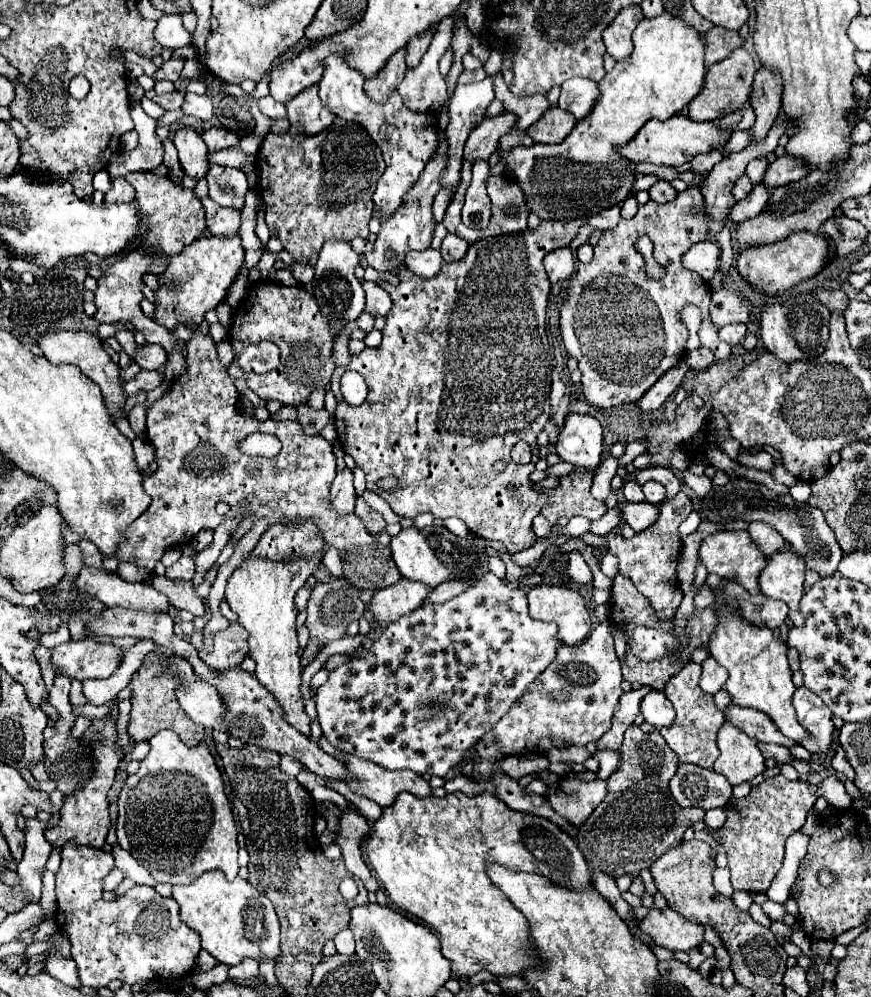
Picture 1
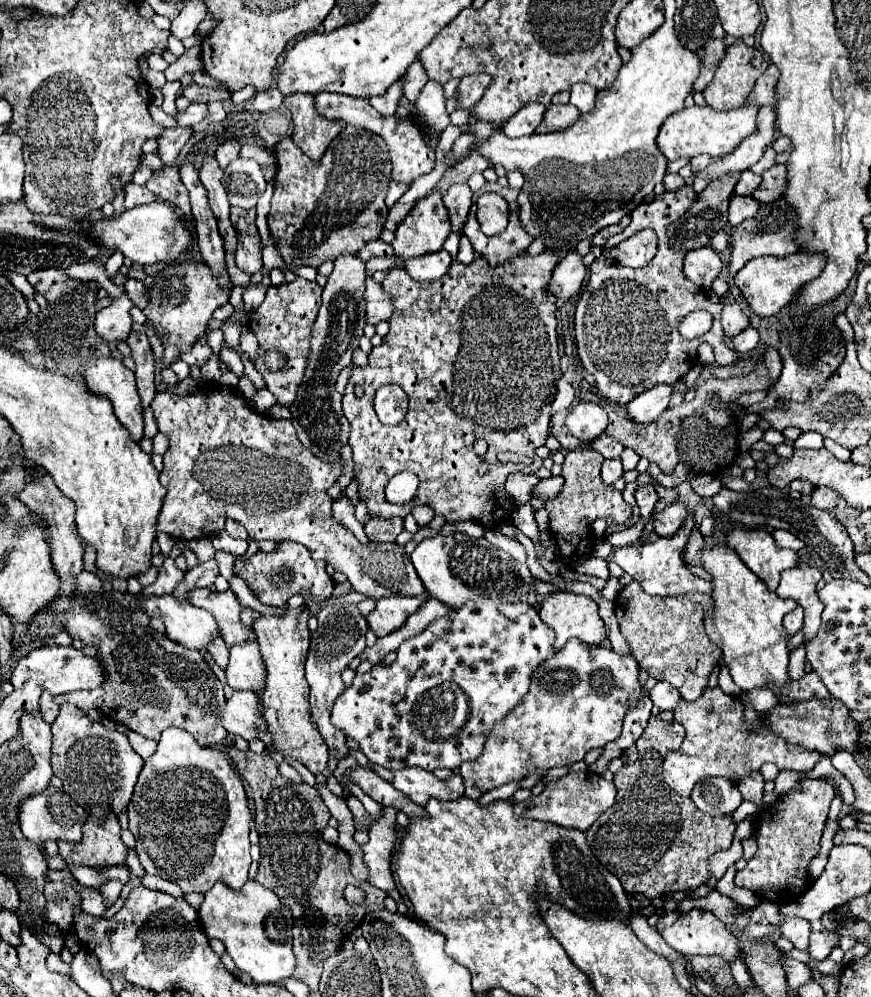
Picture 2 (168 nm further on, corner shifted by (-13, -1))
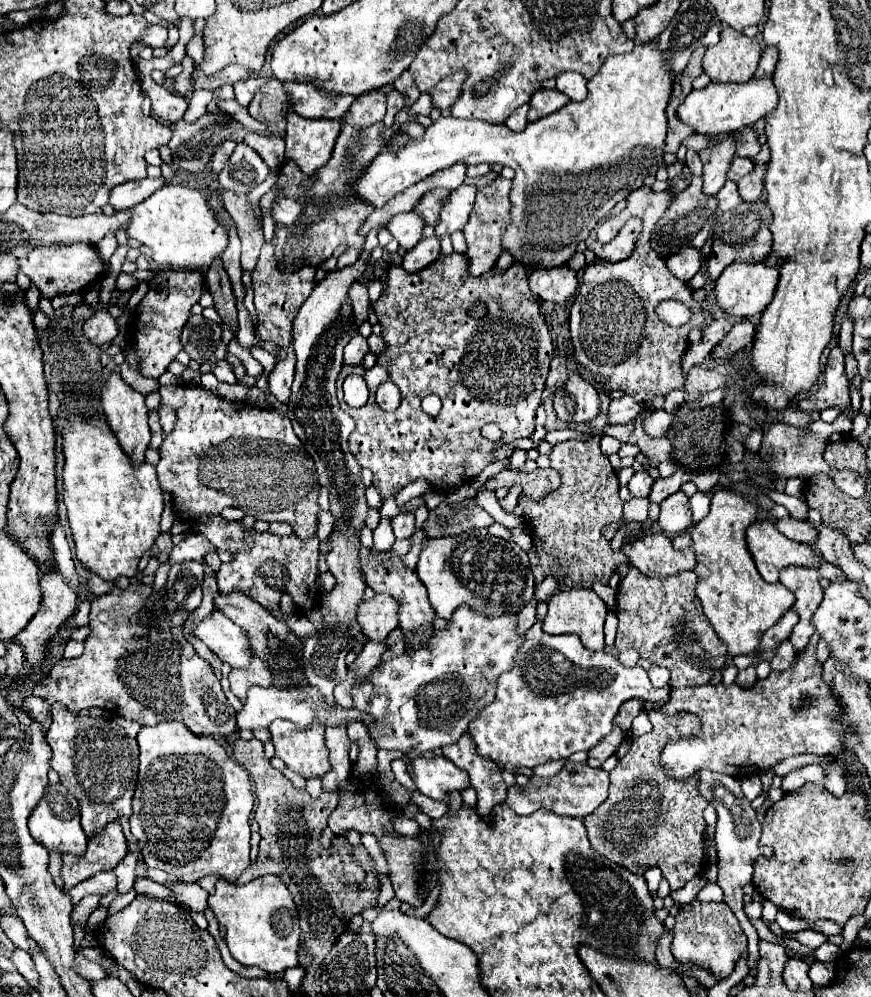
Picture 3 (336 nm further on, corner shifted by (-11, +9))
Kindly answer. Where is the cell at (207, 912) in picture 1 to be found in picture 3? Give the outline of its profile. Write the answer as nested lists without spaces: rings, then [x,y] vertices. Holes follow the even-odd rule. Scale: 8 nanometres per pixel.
[[[278,876],[256,878],[244,886],[220,880],[208,902],[218,922],[226,926],[226,942],[230,954],[240,964],[258,966],[270,974],[282,974],[288,968],[298,966],[300,918],[292,894]]]

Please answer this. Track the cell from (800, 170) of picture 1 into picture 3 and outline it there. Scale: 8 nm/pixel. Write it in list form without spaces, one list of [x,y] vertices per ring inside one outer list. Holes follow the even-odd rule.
[[[766,164],[754,166],[750,174],[738,180],[738,192],[744,202],[756,202],[762,198],[762,182],[764,182],[764,168]]]

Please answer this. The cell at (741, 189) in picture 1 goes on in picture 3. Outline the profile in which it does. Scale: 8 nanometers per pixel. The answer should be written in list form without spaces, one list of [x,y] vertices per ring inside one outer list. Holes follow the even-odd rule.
[[[734,158],[732,164],[730,164],[730,168],[728,168],[728,180],[736,182],[742,176],[746,176],[748,172],[752,172],[752,168],[754,168],[752,160],[748,160],[748,158]]]

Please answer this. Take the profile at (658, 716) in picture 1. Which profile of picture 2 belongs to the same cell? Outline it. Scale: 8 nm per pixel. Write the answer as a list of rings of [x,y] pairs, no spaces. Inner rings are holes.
[[[656,682],[656,686],[650,690],[650,698],[658,710],[670,710],[674,712],[682,696],[678,690],[674,690],[668,682]]]

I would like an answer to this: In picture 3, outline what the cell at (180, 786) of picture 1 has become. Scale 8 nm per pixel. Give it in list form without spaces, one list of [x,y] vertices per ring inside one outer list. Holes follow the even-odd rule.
[[[158,722],[154,726],[142,726],[136,740],[138,740],[138,748],[140,748],[140,770],[138,770],[136,794],[132,800],[134,814],[130,818],[130,828],[132,828],[132,834],[138,838],[138,846],[140,846],[144,860],[146,860],[146,866],[166,870],[182,882],[196,882],[198,878],[210,876],[210,874],[218,874],[220,878],[234,882],[240,876],[240,872],[250,866],[250,858],[248,858],[248,854],[250,854],[250,826],[248,826],[248,820],[254,810],[254,796],[250,790],[248,772],[236,760],[232,760],[226,754],[226,750],[212,736],[196,736],[182,722]]]

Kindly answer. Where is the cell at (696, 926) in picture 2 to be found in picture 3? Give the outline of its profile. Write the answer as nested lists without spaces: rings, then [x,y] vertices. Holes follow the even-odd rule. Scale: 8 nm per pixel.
[[[698,902],[682,905],[680,913],[675,917],[672,930],[672,954],[678,962],[700,964],[700,968],[710,970],[716,980],[728,978],[736,962],[746,952],[746,936],[734,916],[734,912],[724,902]]]

